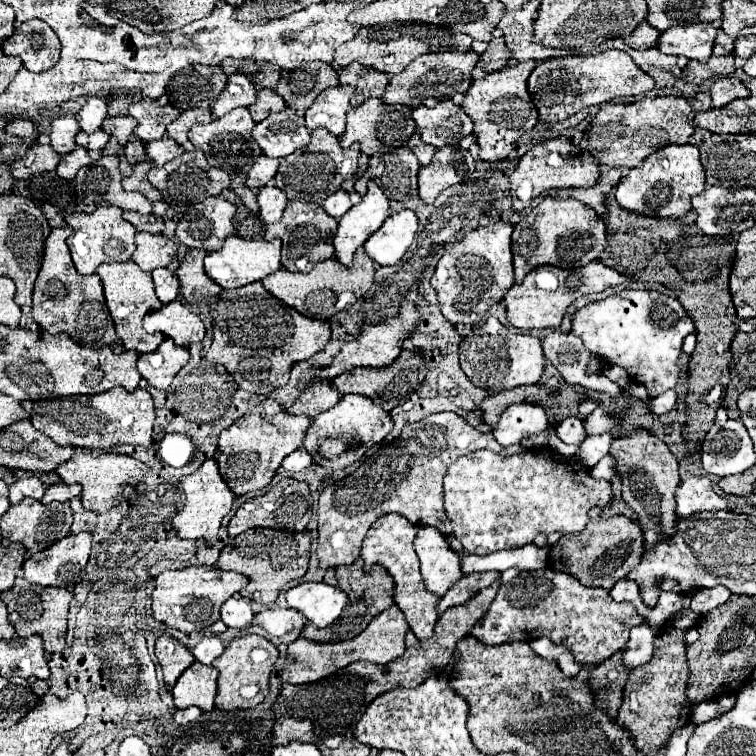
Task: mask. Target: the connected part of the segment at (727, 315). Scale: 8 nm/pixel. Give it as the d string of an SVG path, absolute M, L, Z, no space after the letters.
M613 195L607 197L607 203L609 211L603 215L603 221L607 223L607 247L599 255L599 261L643 283L657 281L671 287L695 323L697 347L689 365L689 395L685 401L687 423L683 429L689 451L695 451L705 437L701 433L707 433L713 427L715 411L721 405L721 399L705 405L701 403L701 397L705 397L715 383L721 381L721 385L727 385L729 381L731 341L737 333L737 311L729 295L729 273L735 261L735 239L709 237L701 233L695 223L685 223L685 219L655 221L653 217L627 213L625 209L619 209Z

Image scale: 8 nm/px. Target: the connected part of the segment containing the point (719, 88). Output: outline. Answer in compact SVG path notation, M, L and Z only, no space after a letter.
M721 77L711 85L711 97L713 97L713 107L723 107L733 99L739 97L749 97L751 91L737 79L737 77Z

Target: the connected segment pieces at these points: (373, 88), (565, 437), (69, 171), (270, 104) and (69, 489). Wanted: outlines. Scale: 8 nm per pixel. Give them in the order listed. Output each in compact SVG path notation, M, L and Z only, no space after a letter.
M361 67L357 69L359 75L365 77L365 91L369 97L381 97L385 93L385 87L389 85L389 75L375 71L371 67Z
M567 417L561 425L555 427L557 435L561 437L563 443L571 443L571 445L581 445L587 437L583 421L579 417Z
M77 147L75 151L65 153L65 155L61 157L61 163L57 165L57 175L69 181L69 179L75 177L75 173L77 173L81 167L91 165L91 161L93 161L93 159L89 157L89 151L87 151L85 147Z
M263 87L257 89L257 101L249 107L255 121L265 119L273 111L285 111L285 109L287 109L287 103L283 101L283 97L279 97L273 89L263 89Z
M57 483L57 485L51 485L45 489L45 495L43 495L43 503L51 503L51 501L69 501L73 497L79 497L81 495L81 485L75 483L75 485L65 485L65 483Z

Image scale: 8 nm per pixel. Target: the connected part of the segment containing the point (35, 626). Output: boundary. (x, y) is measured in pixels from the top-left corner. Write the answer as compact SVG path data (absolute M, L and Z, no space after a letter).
M23 577L15 579L15 585L1 593L1 599L5 601L9 609L9 621L15 625L15 631L19 637L31 637L41 635L45 651L57 653L65 649L65 635L67 635L67 611L69 603L73 599L73 593L63 587L41 587L35 583L29 583Z

